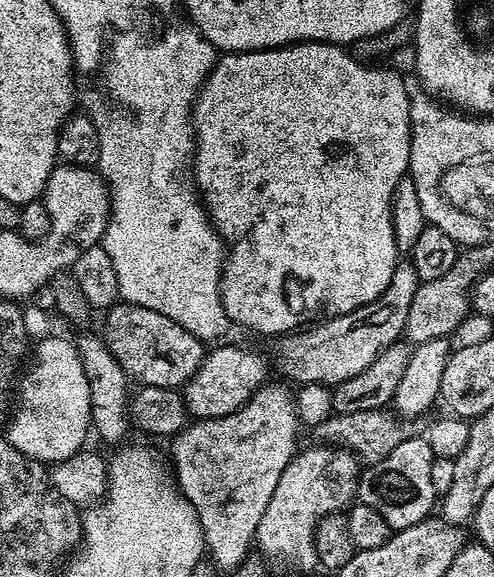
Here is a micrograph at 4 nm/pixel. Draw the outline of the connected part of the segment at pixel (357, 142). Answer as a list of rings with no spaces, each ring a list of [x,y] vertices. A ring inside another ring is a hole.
[[[301,41],[291,45],[282,45],[279,49],[253,49],[250,53],[224,53],[217,60],[214,68],[209,71],[207,79],[200,87],[200,96],[197,97],[196,104],[192,107],[192,124],[196,130],[196,152],[190,162],[190,169],[193,174],[196,172],[194,185],[207,208],[208,220],[212,222],[213,229],[216,230],[216,234],[220,236],[226,246],[224,273],[220,277],[220,298],[229,322],[236,324],[237,321],[238,324],[245,325],[246,328],[253,329],[256,333],[278,333],[276,335],[284,335],[309,324],[308,309],[304,309],[304,305],[288,305],[288,245],[396,245],[394,223],[392,222],[392,200],[394,191],[400,180],[406,176],[410,163],[410,103],[412,97],[410,92],[408,93],[408,85],[404,80],[405,78],[391,67],[361,65],[359,61],[352,58],[352,54],[347,48],[330,45],[327,41]]]

